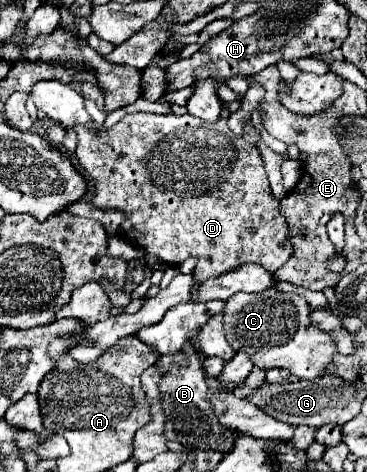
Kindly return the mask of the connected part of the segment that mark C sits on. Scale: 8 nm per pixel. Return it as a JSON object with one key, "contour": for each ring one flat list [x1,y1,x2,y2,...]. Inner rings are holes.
{"contour":[[266,289,262,293,236,293,224,307,226,339,234,351,250,355,254,367,266,371,272,367,288,369,298,379,316,379,336,355,330,335,310,323,310,305,304,297]]}

